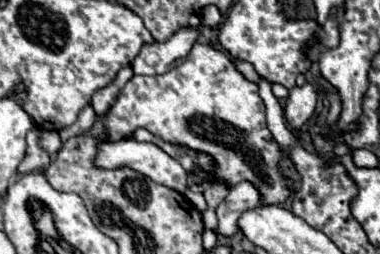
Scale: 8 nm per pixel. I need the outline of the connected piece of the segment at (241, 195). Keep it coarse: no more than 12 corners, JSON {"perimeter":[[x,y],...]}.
{"perimeter":[[243,181],[229,189],[215,211],[215,233],[239,233],[239,217],[259,205],[259,193]]}

